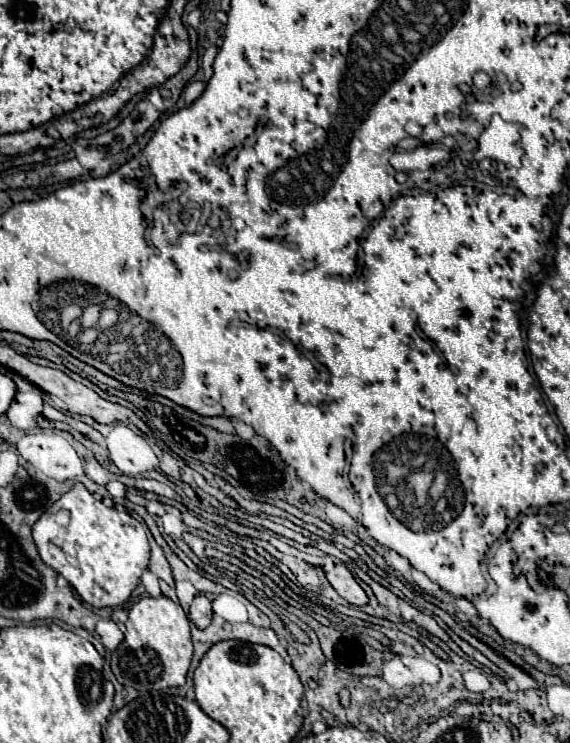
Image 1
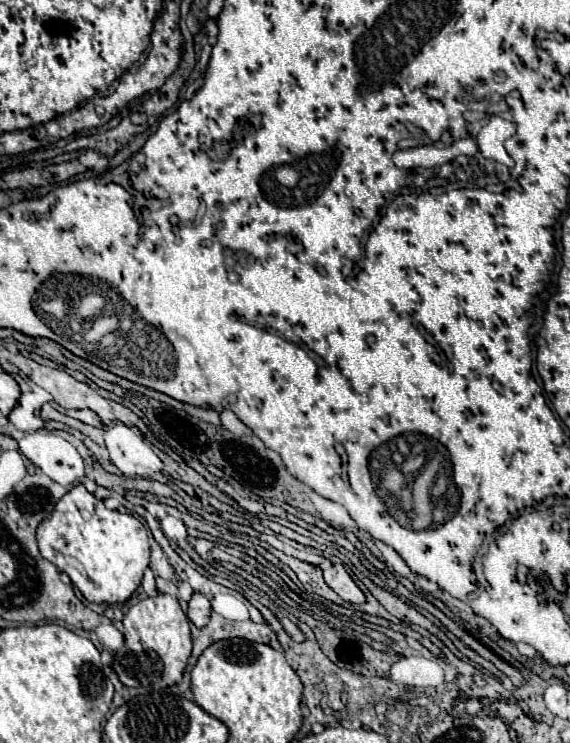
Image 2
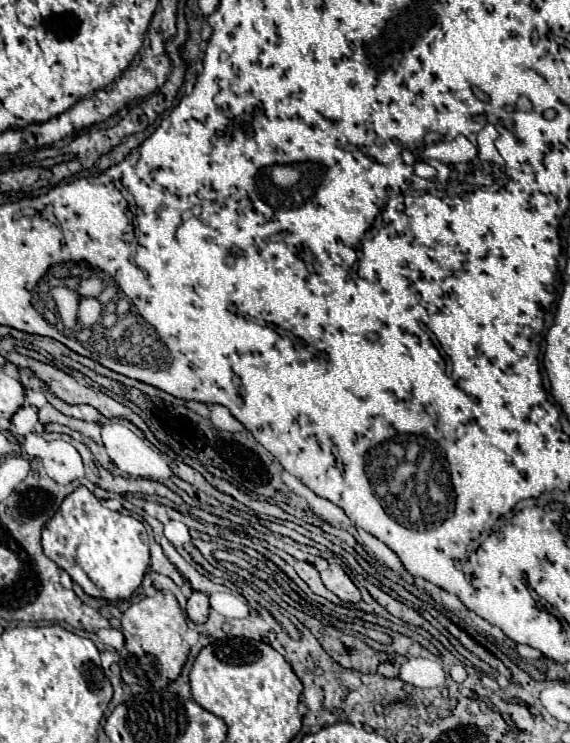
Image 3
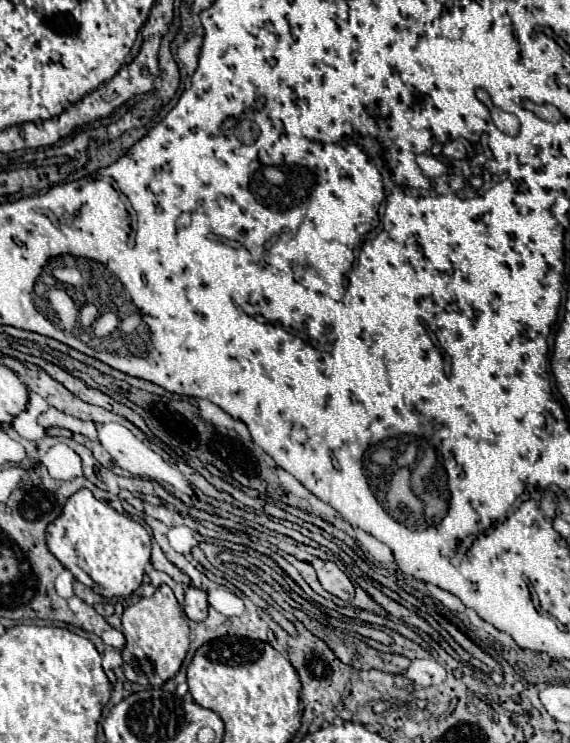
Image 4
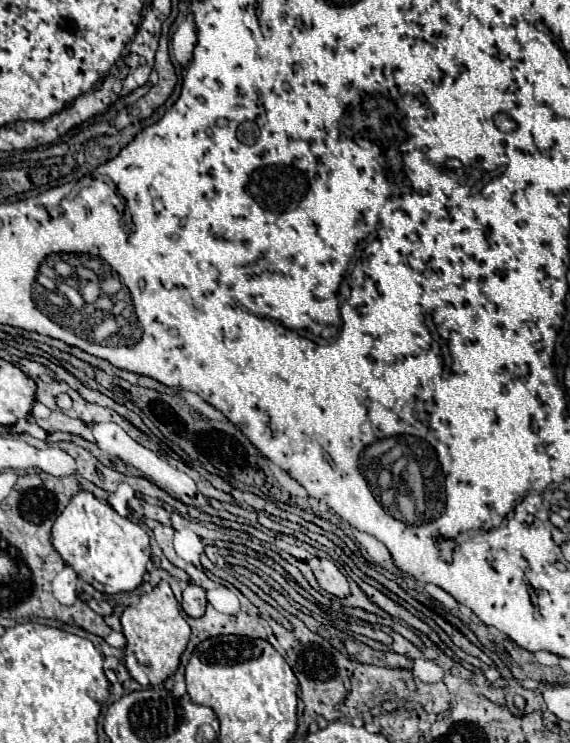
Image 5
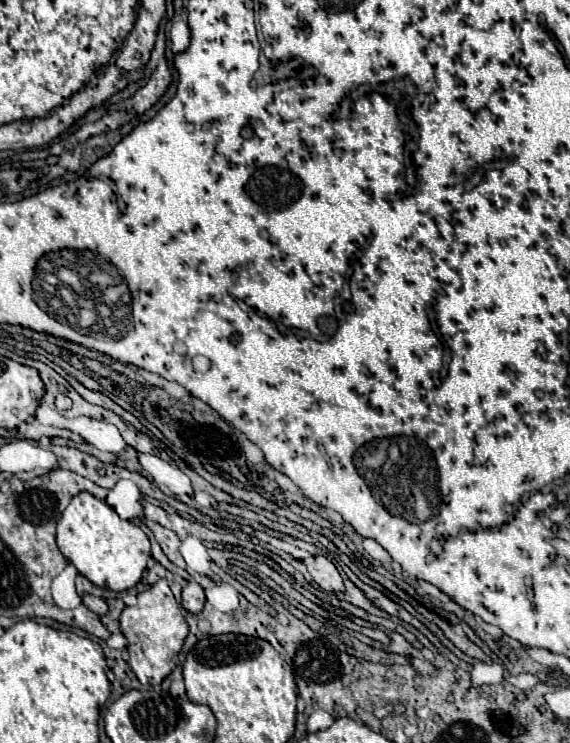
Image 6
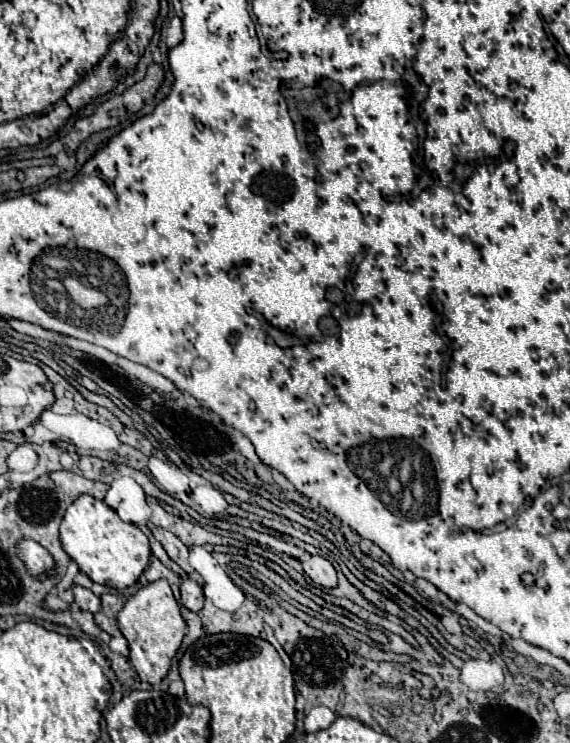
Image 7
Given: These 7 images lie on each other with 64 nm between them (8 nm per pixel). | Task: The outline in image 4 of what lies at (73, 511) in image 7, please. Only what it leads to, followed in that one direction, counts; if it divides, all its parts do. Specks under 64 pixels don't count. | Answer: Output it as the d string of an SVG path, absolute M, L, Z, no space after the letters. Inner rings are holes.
M86 488L68 498L62 514L48 526L46 542L50 552L76 576L76 580L104 598L130 596L140 586L144 568L150 562L150 536L144 526L126 514L118 514L106 502L96 500ZM82 530L94 532L94 542L92 534L84 534ZM68 536L70 542L66 542ZM72 542L84 542L84 548L80 546L80 550L76 550Z

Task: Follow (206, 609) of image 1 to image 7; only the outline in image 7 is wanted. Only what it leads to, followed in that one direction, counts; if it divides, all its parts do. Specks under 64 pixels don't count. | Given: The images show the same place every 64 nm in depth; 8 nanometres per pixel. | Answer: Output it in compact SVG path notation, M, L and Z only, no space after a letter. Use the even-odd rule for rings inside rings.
M186 578L180 586L180 604L186 606L188 610L192 612L198 612L204 604L204 592L202 592L202 586L192 580L192 578Z

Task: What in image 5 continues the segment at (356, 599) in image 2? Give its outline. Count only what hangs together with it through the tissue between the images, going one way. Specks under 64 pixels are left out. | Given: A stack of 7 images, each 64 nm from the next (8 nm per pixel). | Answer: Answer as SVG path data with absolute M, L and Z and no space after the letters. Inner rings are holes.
M308 556L306 564L310 564L316 582L320 584L322 590L326 590L328 594L334 594L338 598L344 598L350 594L350 586L346 576L336 568L334 562L330 562L328 558L316 558L316 556Z

